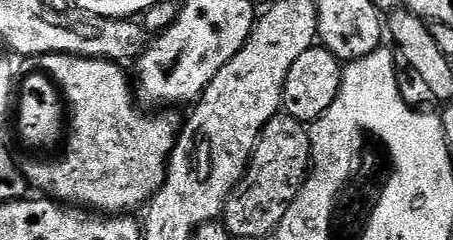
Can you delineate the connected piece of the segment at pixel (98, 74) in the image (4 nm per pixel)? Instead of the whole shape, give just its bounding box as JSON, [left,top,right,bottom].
[21,55,180,215]

